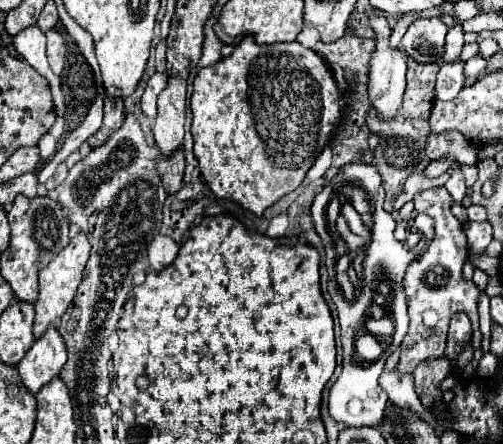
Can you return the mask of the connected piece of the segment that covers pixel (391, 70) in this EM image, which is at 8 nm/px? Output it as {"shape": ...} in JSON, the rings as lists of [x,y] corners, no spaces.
{"shape":[[[372,17],[370,19],[372,29],[376,31],[376,51],[370,57],[370,73],[368,73],[368,95],[372,107],[378,109],[378,113],[388,119],[396,113],[396,107],[400,107],[400,97],[404,95],[406,87],[406,53],[400,49],[390,47],[390,35],[392,29],[384,17]]]}

